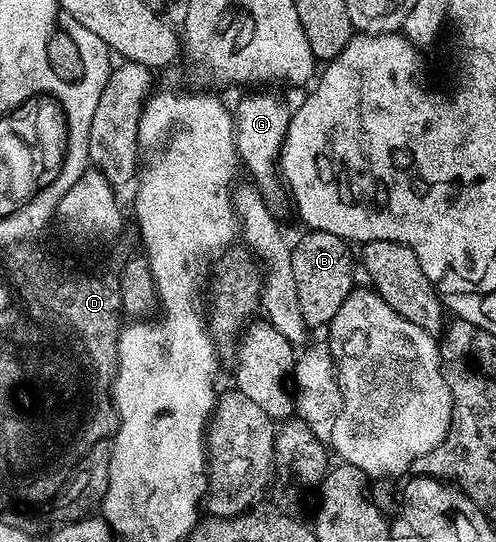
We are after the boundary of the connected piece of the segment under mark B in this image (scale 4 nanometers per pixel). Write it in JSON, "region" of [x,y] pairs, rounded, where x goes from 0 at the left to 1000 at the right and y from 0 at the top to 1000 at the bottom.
{"region":[[[651,426],[615,428],[617,435],[599,450],[591,450],[589,504],[601,520],[601,546],[605,548],[605,577],[613,577],[619,605],[655,605],[685,577],[685,563],[716,535],[714,494],[718,478],[706,472],[708,450],[688,441],[677,430]]]}

